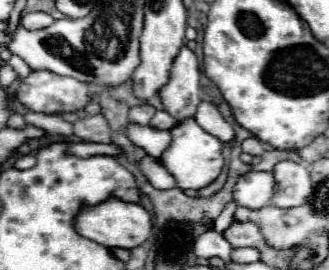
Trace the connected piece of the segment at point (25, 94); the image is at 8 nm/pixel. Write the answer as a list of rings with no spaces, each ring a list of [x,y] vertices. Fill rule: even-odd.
[[[31,71],[17,87],[17,99],[39,113],[69,113],[83,109],[89,99],[89,85],[73,77],[61,77],[51,71]]]

